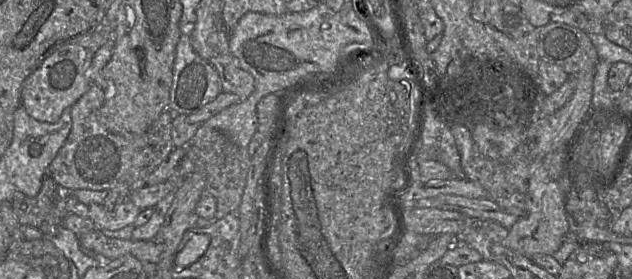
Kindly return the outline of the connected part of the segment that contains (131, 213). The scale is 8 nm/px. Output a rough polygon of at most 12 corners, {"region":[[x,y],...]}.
{"region":[[130,200],[112,211],[88,206],[96,229],[120,230],[134,224],[142,211]]}

